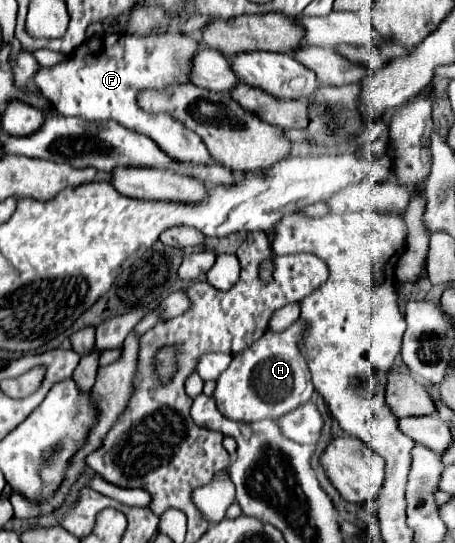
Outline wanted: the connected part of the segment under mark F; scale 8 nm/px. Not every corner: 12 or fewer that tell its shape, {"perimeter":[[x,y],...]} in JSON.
{"perimeter":[[185,33],[87,39],[35,87],[65,117],[149,135],[183,163],[215,163],[145,89],[189,83]]}

